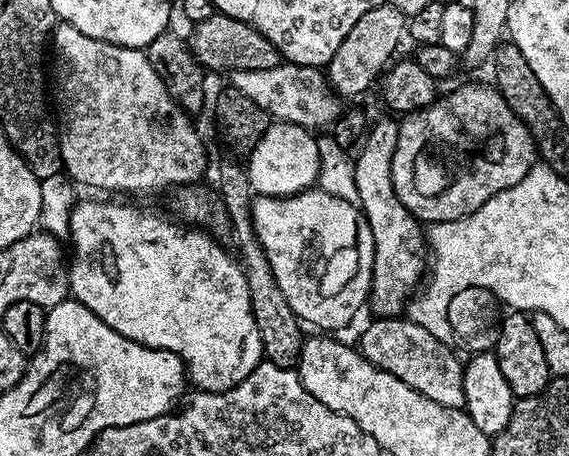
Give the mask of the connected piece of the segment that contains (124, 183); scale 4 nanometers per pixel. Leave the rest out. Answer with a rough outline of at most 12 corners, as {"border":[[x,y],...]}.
{"border":[[61,21],[61,166],[82,188],[198,182],[201,135],[144,50]]}

